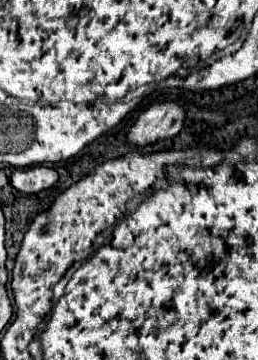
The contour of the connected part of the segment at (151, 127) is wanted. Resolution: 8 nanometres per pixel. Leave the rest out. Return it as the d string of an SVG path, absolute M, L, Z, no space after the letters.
M165 101L149 107L139 115L127 133L127 143L133 147L147 147L151 143L175 137L183 127L185 111L177 101Z

